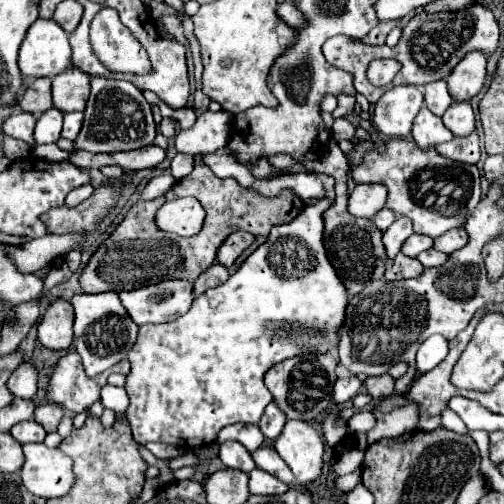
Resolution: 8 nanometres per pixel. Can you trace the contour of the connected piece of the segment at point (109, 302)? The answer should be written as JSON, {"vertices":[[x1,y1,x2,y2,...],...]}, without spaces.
{"vertices":[[102,292,102,294,74,294,70,300,76,312,74,320,74,348,82,358,84,370,88,376,96,376,130,352,130,348,136,344,136,332,138,326,132,322,124,306,120,304,120,298,116,292]]}

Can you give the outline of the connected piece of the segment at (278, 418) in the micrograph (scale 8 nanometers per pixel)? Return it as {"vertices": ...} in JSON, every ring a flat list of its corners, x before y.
{"vertices":[[270,402,270,404,266,406,266,410,264,410,264,414,262,414,262,420,260,420,260,430,262,430,262,434,264,434,268,440,274,440,274,438,282,432,284,424,286,424,286,414,284,414,274,402]]}

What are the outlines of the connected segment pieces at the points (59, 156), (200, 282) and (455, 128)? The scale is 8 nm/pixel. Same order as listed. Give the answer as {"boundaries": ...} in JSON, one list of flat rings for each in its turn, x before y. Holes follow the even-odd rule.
{"boundaries":[[[92,76,92,92,86,102,82,130,78,138,74,140,74,150,60,150,56,144,42,144,42,146,36,146,34,154,50,162,62,162,62,160,68,160,78,150,86,150,92,154,102,154,102,152,112,154,112,152,122,152,122,150,136,150,136,148,152,144,154,136,156,136,156,124,152,120,150,104,146,102,144,94,136,86,124,80,108,80,108,78],[110,98,112,98,112,116,96,116,98,110,106,106,106,102,110,102]],[[212,264,206,272,202,272,200,276,198,276,198,280,194,282,194,294,196,296,200,296,200,294,204,294,208,288,214,288,214,286,220,286,222,282,226,282,228,280,228,270,222,266,222,264]],[[454,102,442,116,444,126,454,136,468,136,474,130,474,112,470,102]]]}

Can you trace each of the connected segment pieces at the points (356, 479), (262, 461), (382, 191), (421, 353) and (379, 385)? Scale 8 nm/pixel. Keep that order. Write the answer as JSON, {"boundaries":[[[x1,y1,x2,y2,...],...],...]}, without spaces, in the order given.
{"boundaries":[[[356,468,354,472,350,472,350,474,346,474,346,476,336,478,336,486,338,486,342,492,350,492,356,484,360,484,360,480,362,480,362,470,360,470,360,468]],[[260,446,258,450,252,452,252,458,260,470,276,476,278,480,282,480,286,484,294,482,294,476,290,472,288,464,278,456,278,452,272,446]],[[360,184,354,188,348,200,348,210,354,216,372,218,386,202,386,188,380,184]],[[430,336,420,348,416,356,416,368,420,374,432,370,448,356,448,340,442,340,442,336]],[[390,374,372,376,364,380,364,386,372,394,372,398,388,398,394,392,394,378]]]}

